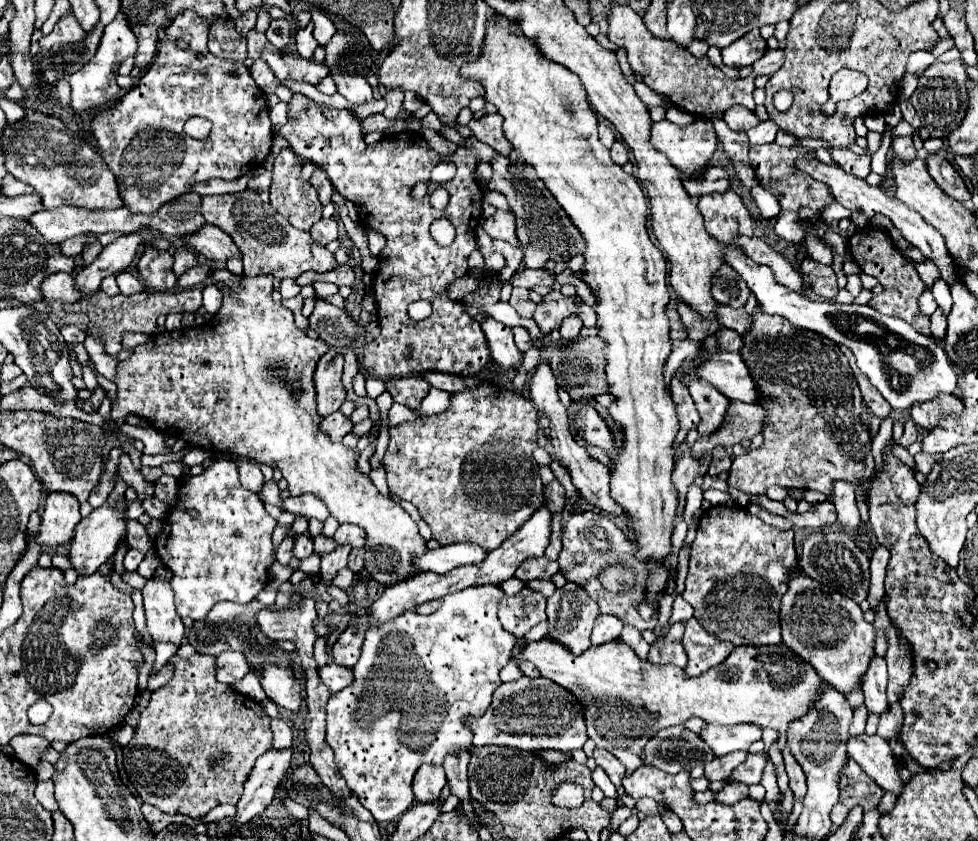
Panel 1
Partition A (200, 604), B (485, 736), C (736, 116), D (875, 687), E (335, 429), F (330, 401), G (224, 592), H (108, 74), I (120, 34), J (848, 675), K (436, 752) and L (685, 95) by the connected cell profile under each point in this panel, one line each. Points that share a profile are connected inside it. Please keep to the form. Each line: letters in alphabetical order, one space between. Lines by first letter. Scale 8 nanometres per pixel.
A G
B
C
D
E
F
H I
J
K
L

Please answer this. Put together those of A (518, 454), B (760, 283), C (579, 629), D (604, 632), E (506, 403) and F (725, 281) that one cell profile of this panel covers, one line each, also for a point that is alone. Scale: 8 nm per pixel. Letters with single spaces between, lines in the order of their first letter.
A E
B
C
D
F

